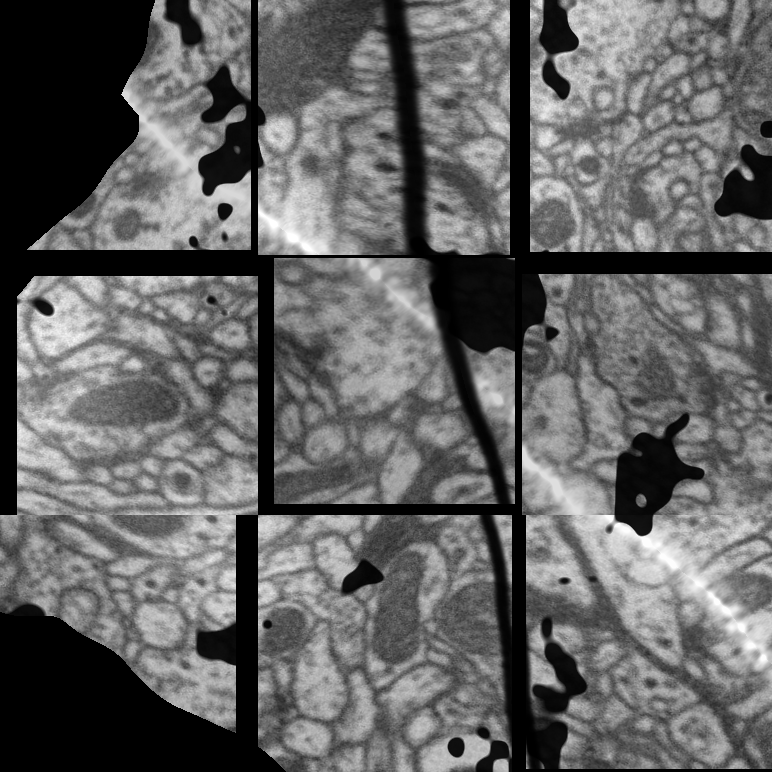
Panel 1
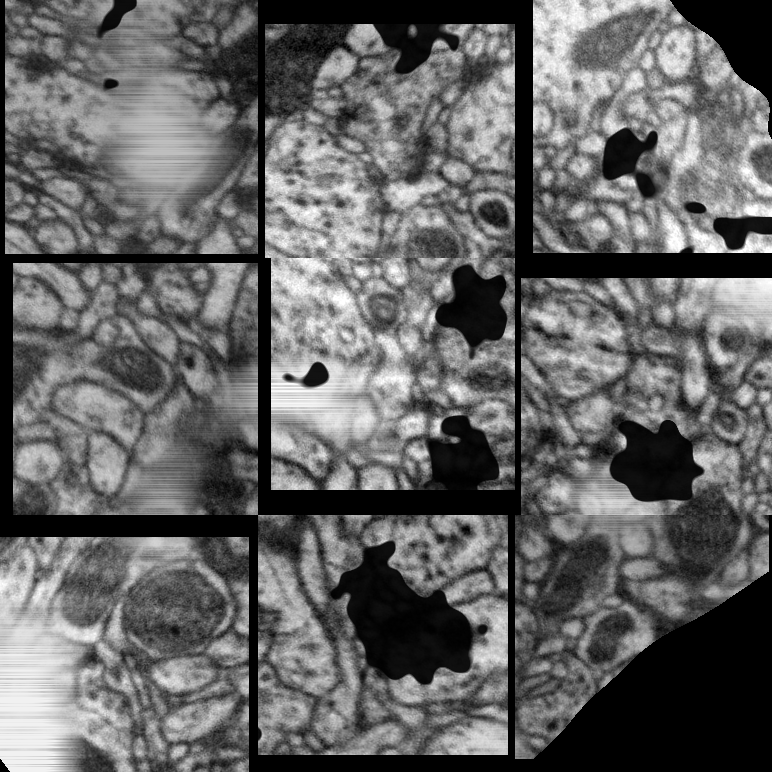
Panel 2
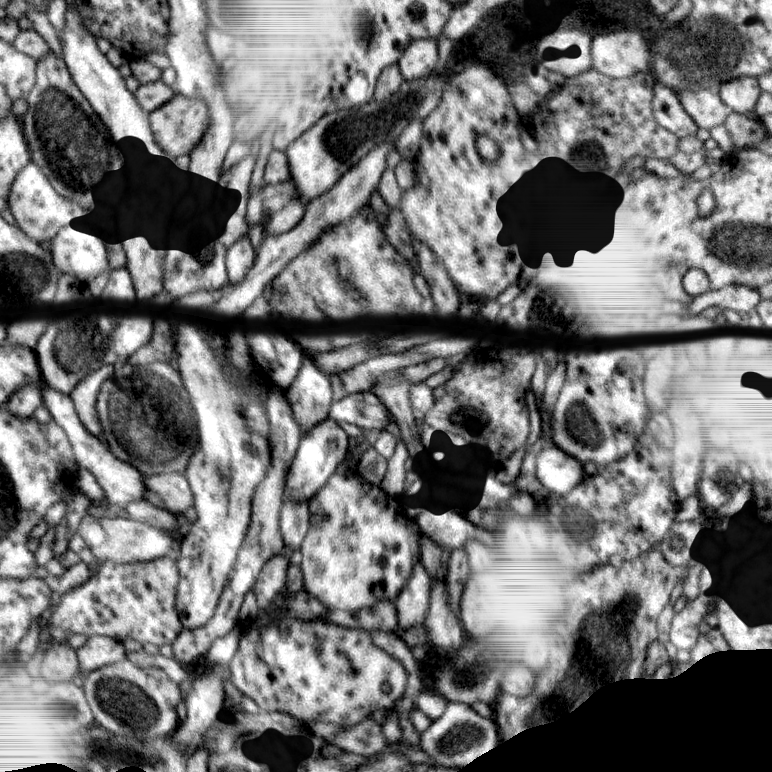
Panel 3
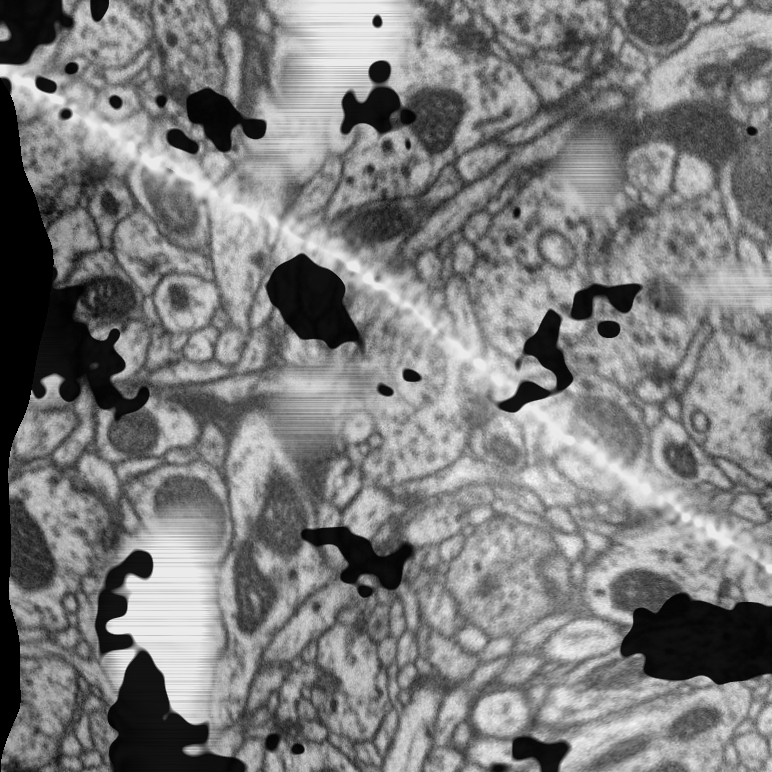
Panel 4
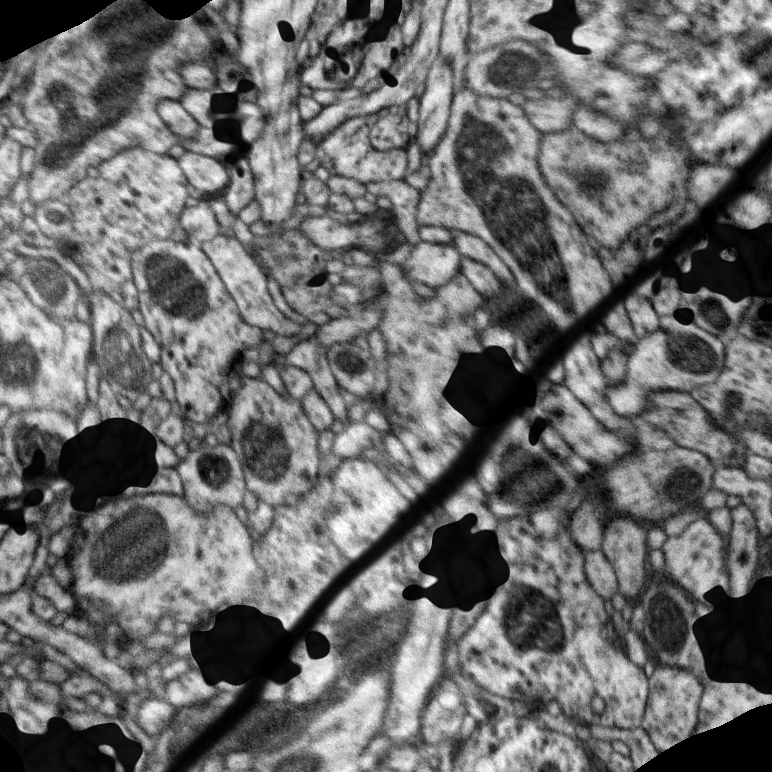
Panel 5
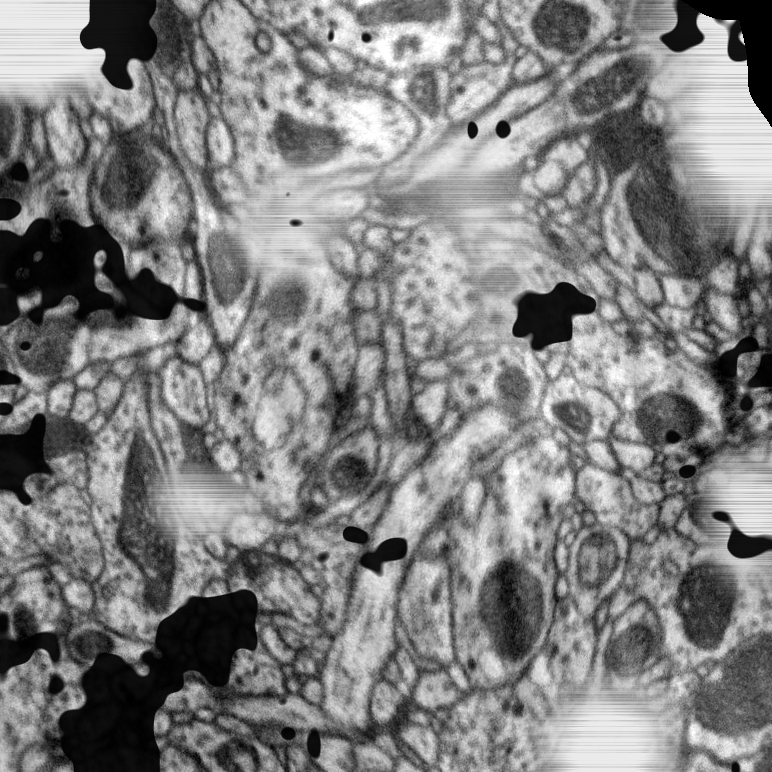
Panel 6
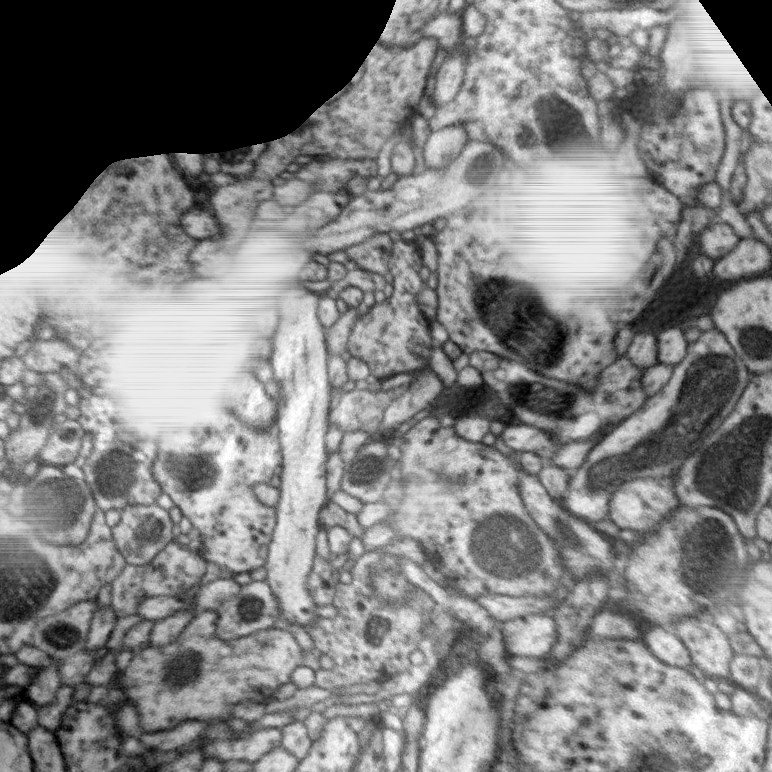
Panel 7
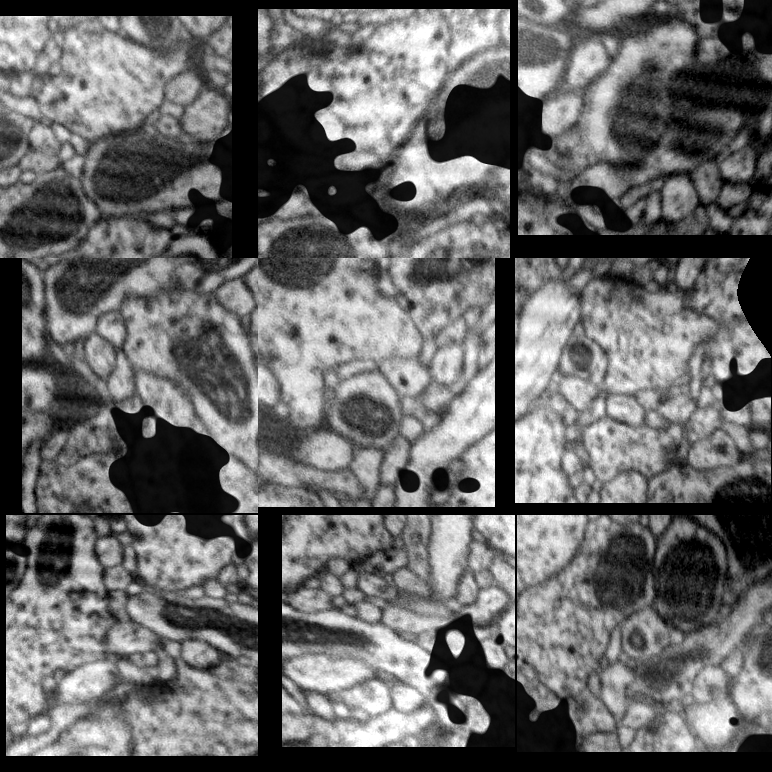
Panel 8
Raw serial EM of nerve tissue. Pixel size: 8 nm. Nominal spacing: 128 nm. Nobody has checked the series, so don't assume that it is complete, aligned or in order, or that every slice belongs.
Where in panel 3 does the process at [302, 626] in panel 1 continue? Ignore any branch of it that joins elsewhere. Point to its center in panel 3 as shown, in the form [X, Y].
[13, 272]

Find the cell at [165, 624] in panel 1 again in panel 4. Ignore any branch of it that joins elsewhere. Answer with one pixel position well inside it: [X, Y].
[77, 234]

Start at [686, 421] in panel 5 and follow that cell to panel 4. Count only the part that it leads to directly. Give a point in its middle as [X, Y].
[238, 252]

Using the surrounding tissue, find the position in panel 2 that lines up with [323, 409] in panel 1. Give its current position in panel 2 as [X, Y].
[120, 297]

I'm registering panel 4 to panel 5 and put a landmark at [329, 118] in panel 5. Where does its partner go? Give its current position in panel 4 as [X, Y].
[358, 737]

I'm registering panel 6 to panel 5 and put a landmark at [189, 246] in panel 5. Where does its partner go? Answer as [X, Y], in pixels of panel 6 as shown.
[474, 668]

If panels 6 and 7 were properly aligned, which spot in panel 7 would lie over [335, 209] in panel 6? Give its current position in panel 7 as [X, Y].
[521, 638]

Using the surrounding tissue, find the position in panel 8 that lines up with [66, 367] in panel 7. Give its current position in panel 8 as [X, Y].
[595, 702]

